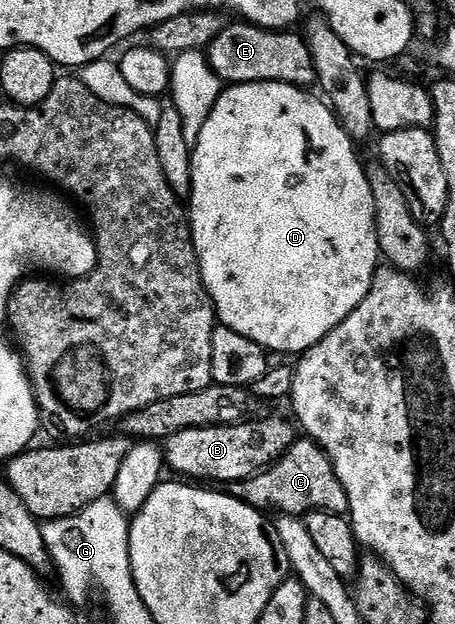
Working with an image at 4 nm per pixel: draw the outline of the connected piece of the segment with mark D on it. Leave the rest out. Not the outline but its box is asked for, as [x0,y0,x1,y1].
[188,82,380,356]

